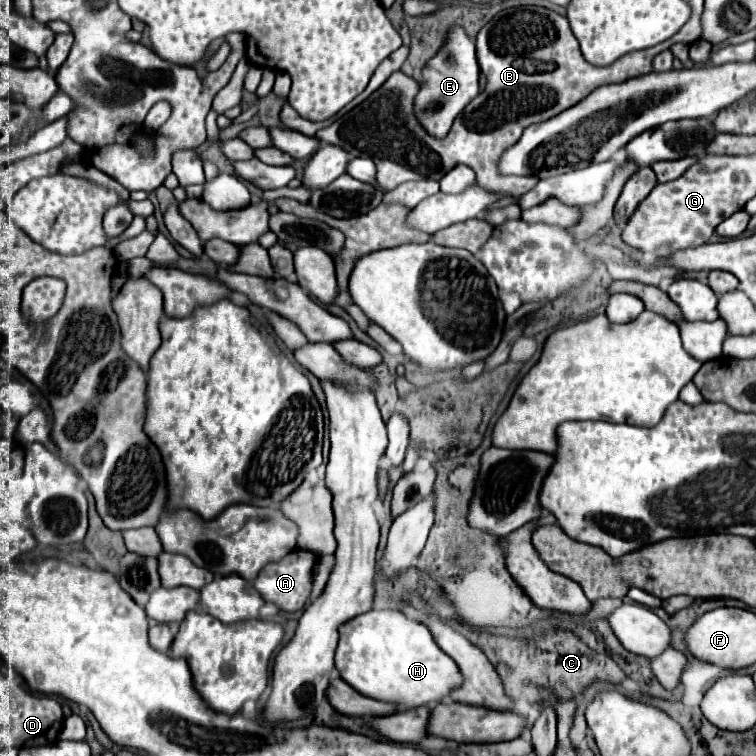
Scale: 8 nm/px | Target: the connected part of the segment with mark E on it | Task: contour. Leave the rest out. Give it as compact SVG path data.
M452 26L448 30L444 46L422 68L420 92L416 94L414 100L414 114L422 124L422 128L434 138L444 138L450 132L454 118L480 92L478 80L480 80L480 68L476 62L474 40L466 34L462 26Z

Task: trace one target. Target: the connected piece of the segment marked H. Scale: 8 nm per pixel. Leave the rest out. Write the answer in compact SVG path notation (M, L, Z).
M370 610L342 624L336 668L342 680L360 694L396 702L400 710L440 702L460 682L460 670L434 642L428 626L398 610Z

